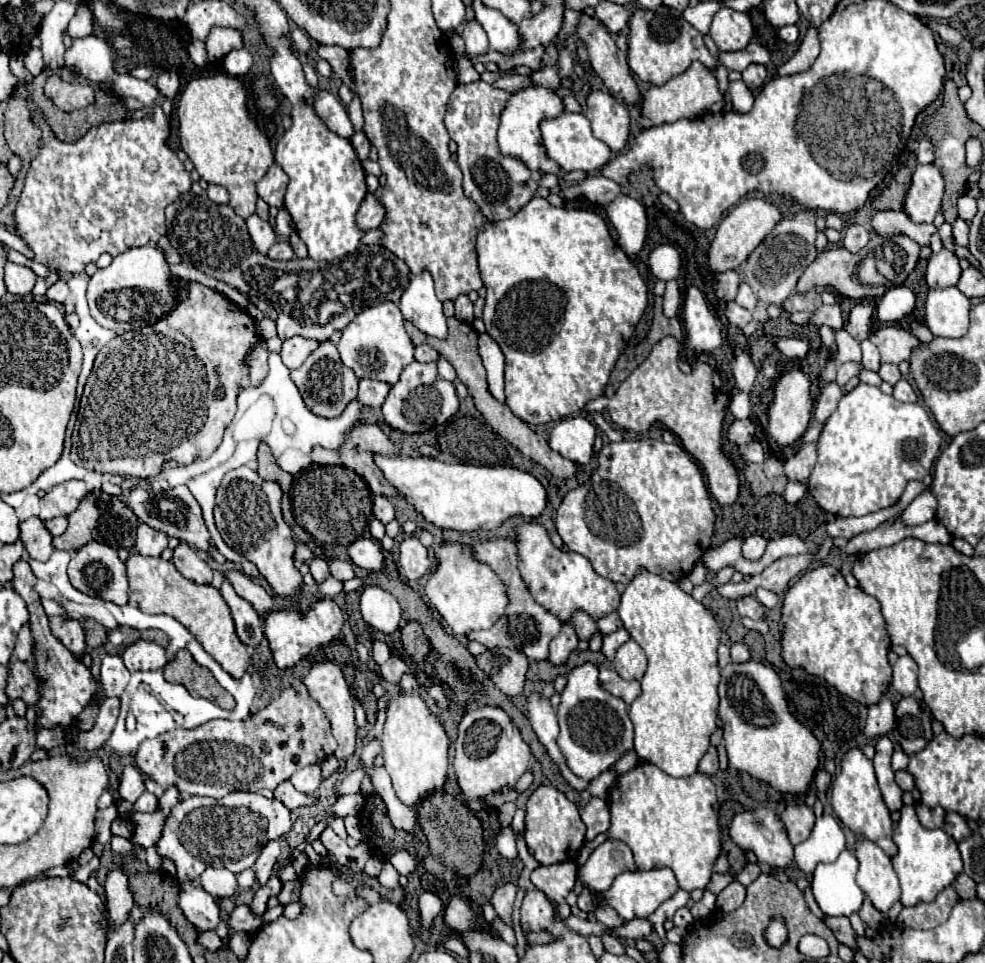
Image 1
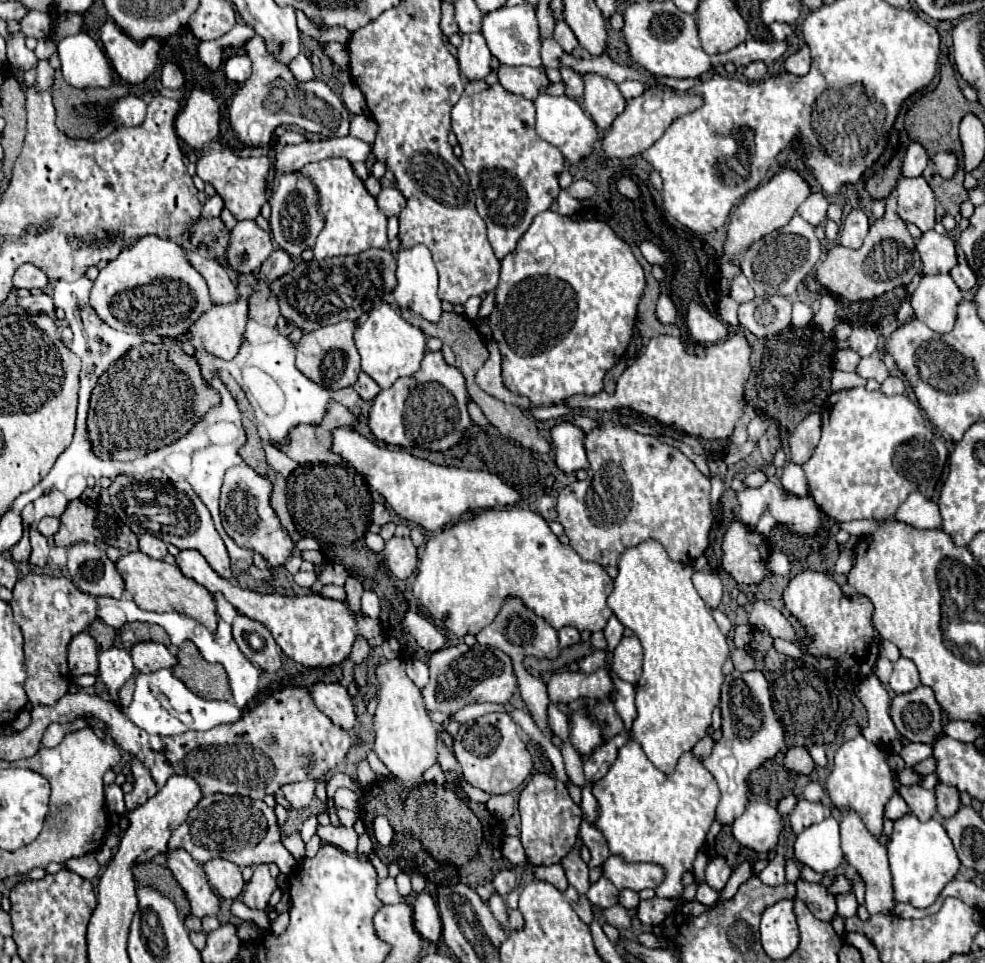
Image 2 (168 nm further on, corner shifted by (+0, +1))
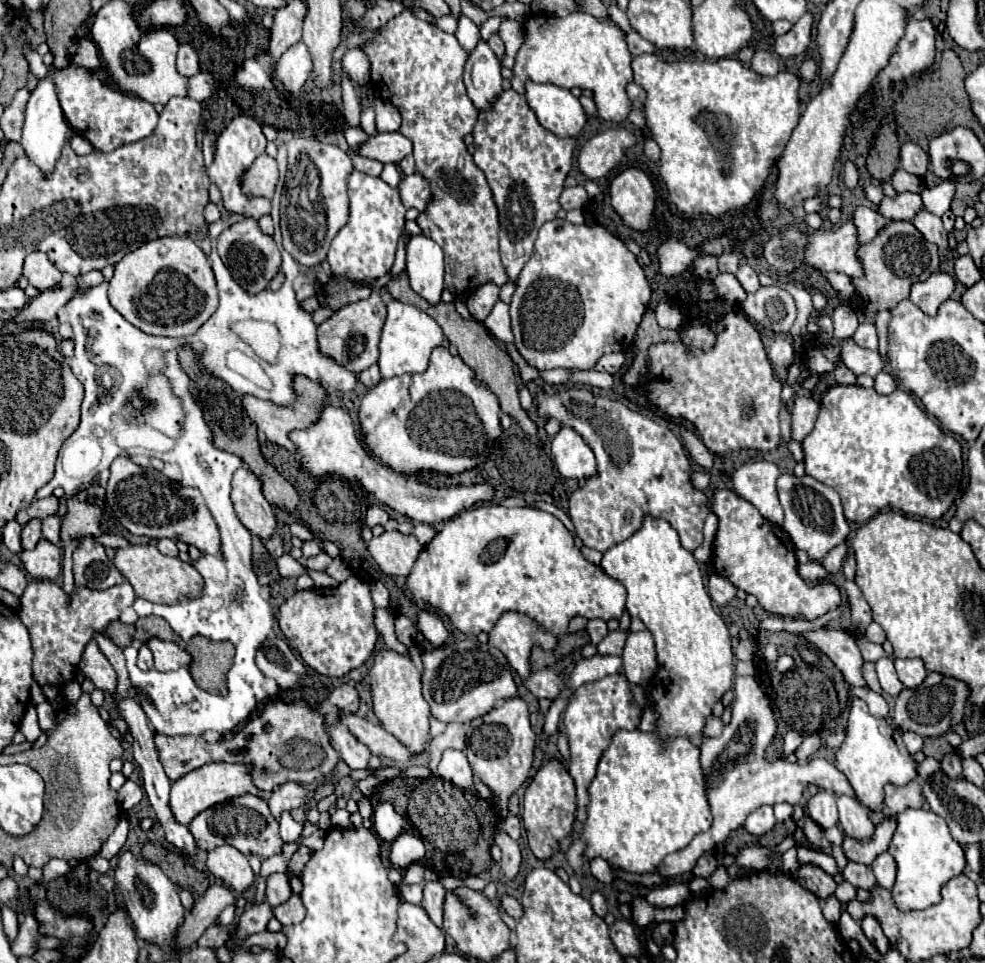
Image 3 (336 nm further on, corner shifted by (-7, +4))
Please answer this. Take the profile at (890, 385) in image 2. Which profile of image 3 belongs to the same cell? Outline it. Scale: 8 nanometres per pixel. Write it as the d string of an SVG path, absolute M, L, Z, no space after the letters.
M877 373L875 375L875 385L873 389L879 393L879 395L887 395L887 393L893 393L897 387L895 387L895 379L889 375L889 373Z

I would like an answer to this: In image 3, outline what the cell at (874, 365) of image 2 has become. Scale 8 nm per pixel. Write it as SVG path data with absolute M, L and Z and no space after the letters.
M851 337L841 339L841 359L855 375L871 375L875 377L883 369L881 355L877 351L869 351L859 347Z

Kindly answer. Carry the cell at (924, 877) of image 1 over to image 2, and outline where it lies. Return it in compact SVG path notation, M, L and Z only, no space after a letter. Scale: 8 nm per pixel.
M904 814L894 822L892 840L888 844L890 872L894 878L896 902L912 904L914 908L928 908L936 902L942 888L956 876L960 860L940 820L932 818L920 822L914 814Z

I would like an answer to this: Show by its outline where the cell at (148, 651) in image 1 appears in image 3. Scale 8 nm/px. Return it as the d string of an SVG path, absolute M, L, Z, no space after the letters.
M151 639L147 645L153 651L157 671L173 671L179 667L187 667L191 663L191 655L185 649L181 649L177 643Z

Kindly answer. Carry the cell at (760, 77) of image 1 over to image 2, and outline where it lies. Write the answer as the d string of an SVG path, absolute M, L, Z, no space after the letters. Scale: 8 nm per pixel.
M752 62L744 68L744 76L748 82L758 82L766 76L766 64L764 62Z

